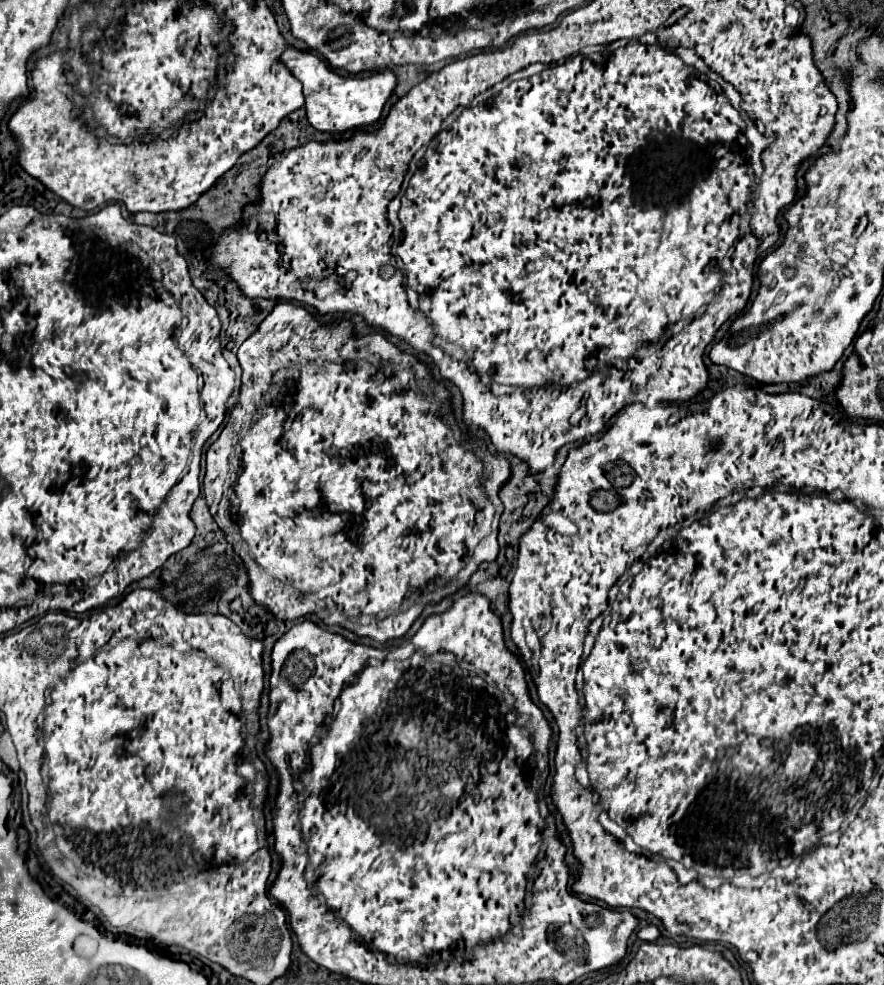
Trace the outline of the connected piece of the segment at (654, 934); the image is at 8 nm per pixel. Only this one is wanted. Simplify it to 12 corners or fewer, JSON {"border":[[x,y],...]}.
{"border":[[648,925],[637,936],[645,942],[655,942],[661,937],[656,926]]}

